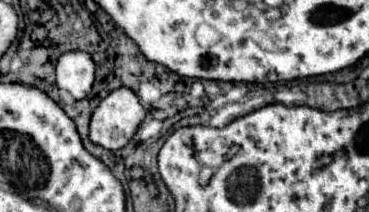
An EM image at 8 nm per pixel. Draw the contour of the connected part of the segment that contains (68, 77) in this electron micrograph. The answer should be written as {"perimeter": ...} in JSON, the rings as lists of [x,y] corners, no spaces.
{"perimeter":[[[72,50],[58,58],[56,64],[56,84],[62,90],[68,90],[76,100],[82,100],[90,94],[94,82],[94,60],[88,52]]]}

